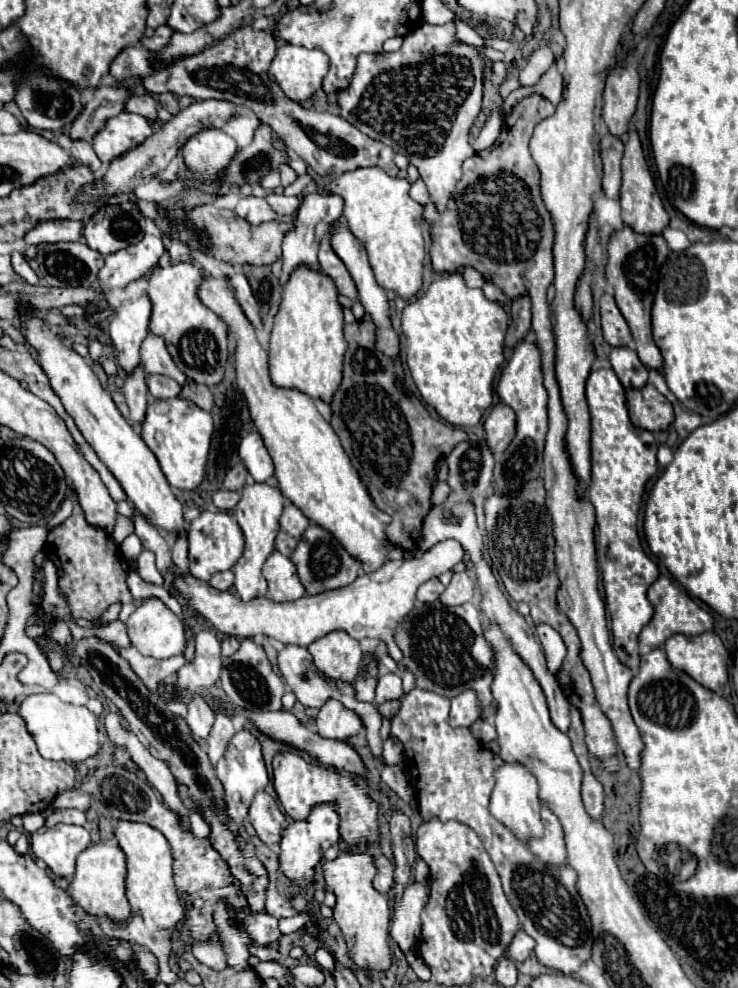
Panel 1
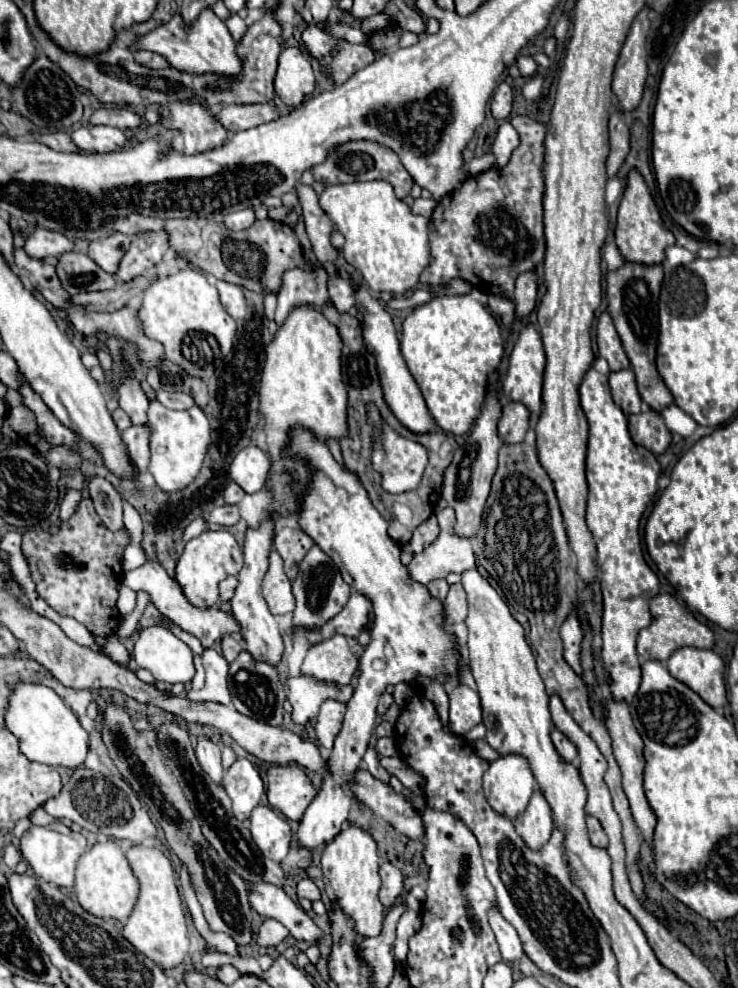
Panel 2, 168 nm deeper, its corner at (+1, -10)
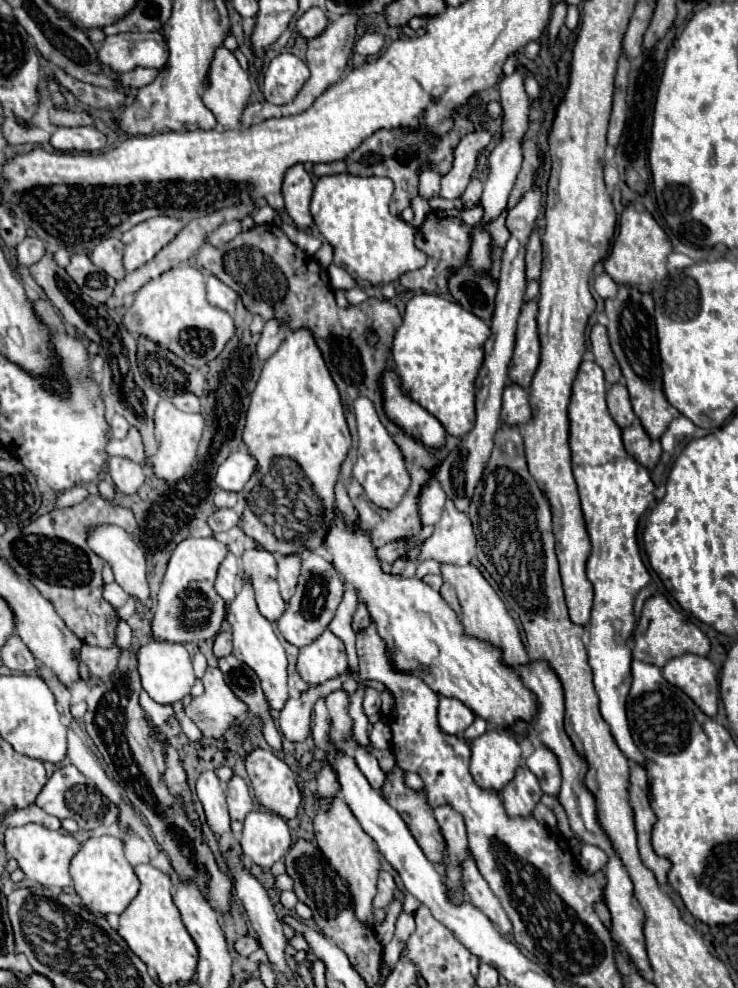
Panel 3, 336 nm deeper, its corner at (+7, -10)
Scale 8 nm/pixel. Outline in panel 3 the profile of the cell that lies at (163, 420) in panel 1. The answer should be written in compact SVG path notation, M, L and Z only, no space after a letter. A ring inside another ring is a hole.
M162 400L156 408L156 440L158 440L158 452L150 458L150 466L152 472L166 480L166 482L176 482L180 478L184 478L190 468L192 462L196 458L196 450L198 450L198 442L202 438L202 430L204 430L204 418L200 414L186 414L180 412L170 400Z

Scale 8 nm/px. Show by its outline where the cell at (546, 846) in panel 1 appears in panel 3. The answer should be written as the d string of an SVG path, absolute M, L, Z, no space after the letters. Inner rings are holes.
M524 766L524 768L516 768L512 782L508 782L502 788L500 796L502 796L508 816L516 818L516 816L532 814L534 806L542 798L542 790L536 776Z

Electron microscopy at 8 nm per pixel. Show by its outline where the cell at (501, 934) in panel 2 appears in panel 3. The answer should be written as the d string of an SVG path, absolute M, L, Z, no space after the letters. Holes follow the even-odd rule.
M470 852L464 860L464 864L460 864L460 870L462 870L462 882L466 886L466 894L468 894L470 902L478 910L482 910L496 924L496 928L502 934L508 934L512 930L512 924L510 924L500 900L488 888L488 882L480 876L480 872L476 868L476 862L474 862L474 856Z

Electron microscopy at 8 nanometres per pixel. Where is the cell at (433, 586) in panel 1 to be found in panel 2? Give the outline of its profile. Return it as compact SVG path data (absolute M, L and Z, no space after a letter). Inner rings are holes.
M432 580L432 582L428 584L428 592L430 592L432 598L436 598L436 600L444 600L444 598L446 598L446 592L448 592L448 584L446 584L446 580Z

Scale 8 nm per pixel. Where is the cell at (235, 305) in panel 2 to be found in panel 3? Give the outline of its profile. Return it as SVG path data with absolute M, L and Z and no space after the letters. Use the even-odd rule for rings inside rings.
M208 276L208 286L206 286L206 292L208 292L208 302L234 314L234 308L236 308L236 300L238 300L238 294L228 288L224 282L220 282L216 276Z

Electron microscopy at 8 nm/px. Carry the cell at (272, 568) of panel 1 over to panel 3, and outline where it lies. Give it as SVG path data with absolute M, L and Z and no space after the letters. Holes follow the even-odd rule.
M246 550L242 554L242 568L244 568L244 578L250 580L254 594L256 594L256 604L258 610L264 618L270 622L278 620L286 604L278 592L278 582L276 582L276 560L270 552L264 550Z

